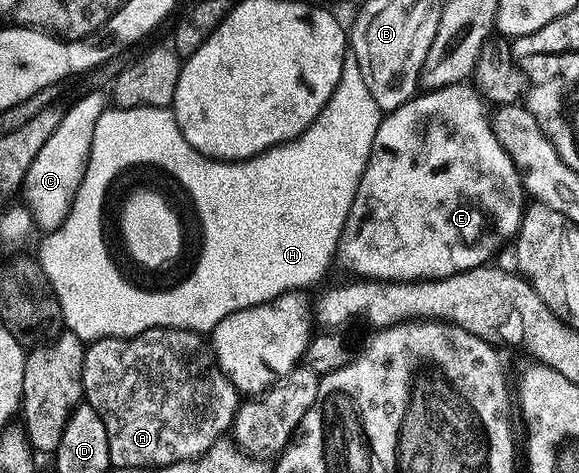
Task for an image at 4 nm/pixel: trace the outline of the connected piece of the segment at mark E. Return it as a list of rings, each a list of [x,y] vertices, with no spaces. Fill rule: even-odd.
[[[458,82],[440,90],[416,93],[414,98],[410,98],[405,104],[401,104],[401,108],[384,113],[380,117],[377,136],[373,140],[373,148],[371,149],[371,159],[368,160],[365,172],[361,176],[351,211],[347,217],[347,223],[342,236],[339,238],[338,265],[340,262],[351,273],[351,276],[377,282],[418,282],[433,278],[448,278],[478,266],[488,265],[494,259],[491,257],[507,241],[508,245],[518,235],[519,226],[523,223],[525,209],[523,179],[519,177],[519,170],[513,164],[509,152],[505,152],[505,148],[501,148],[501,144],[491,127],[489,110],[487,114],[486,108],[488,109],[484,99],[474,85]]]

